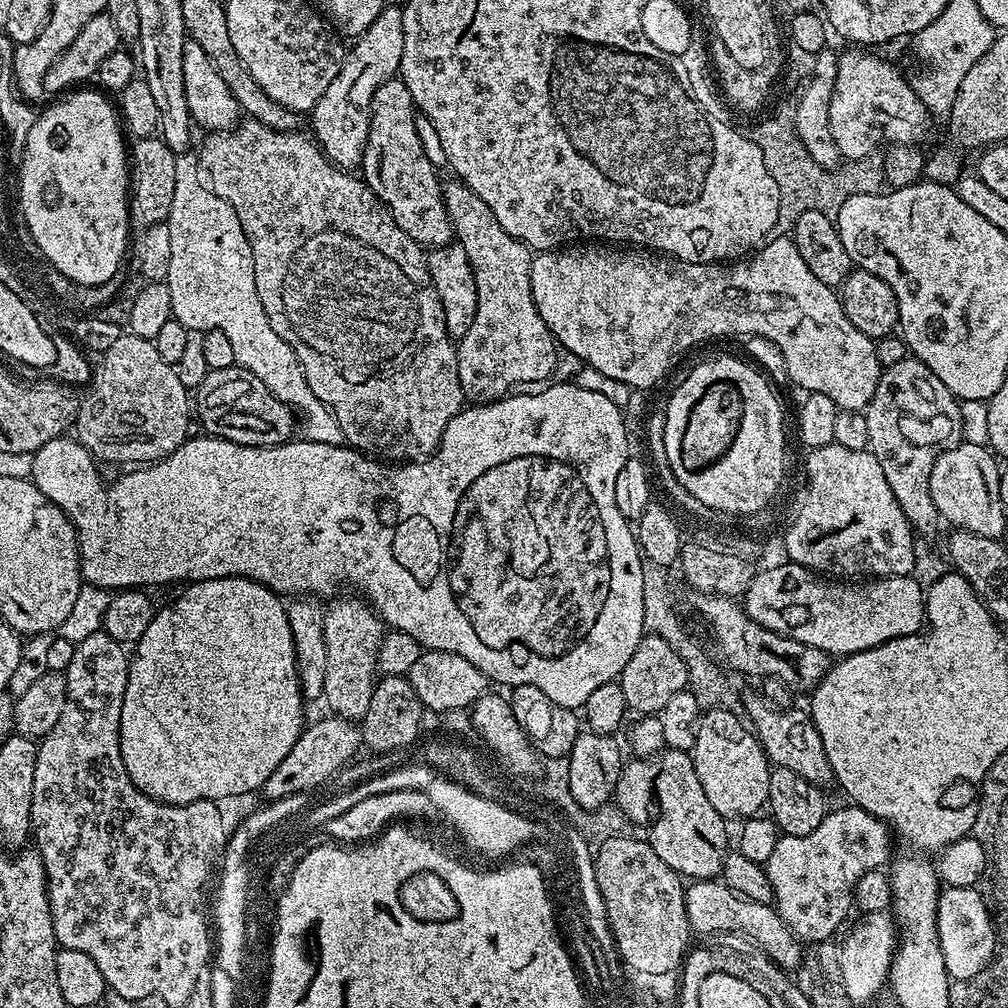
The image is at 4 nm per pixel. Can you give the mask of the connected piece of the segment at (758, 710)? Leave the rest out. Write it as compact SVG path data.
M754 690L749 696L747 693L743 697L743 711L748 712L747 719L773 765L788 767L795 774L800 774L802 778L817 786L833 783L832 767L826 758L826 746L822 744L822 738L814 726L812 717L805 709L803 712L799 706L773 708L771 704L762 702L761 693Z

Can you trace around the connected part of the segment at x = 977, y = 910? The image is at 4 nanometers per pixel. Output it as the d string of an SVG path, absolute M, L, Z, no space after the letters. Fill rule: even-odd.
M945 887L940 894L940 905L936 915L942 954L946 970L953 981L973 980L975 975L987 967L997 951L998 932L994 927L989 906L983 901L981 889Z

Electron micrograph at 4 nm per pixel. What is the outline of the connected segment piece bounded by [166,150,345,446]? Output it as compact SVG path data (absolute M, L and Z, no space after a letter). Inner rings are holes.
M195 151L177 155L174 203L166 223L170 230L170 274L166 283L170 290L172 319L190 330L222 330L222 334L230 338L236 364L262 378L270 394L286 402L302 421L303 439L330 446L344 444L342 426L338 426L332 411L317 398L314 390L310 390L296 352L278 338L268 324L266 310L262 310L254 286L254 258L246 230L242 222L238 222L234 206L214 194Z

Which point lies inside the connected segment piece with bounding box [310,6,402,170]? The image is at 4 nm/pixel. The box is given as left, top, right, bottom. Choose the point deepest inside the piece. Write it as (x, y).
(341, 118)

